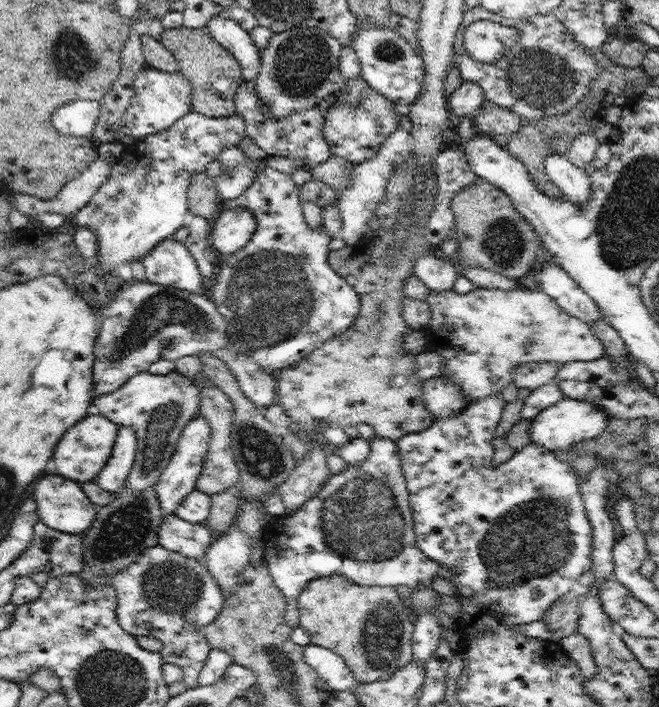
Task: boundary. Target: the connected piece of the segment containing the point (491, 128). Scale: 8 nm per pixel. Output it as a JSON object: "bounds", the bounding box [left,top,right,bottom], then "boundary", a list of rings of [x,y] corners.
{"bounds":[474,99,522,137],"boundary":[[[485,99],[478,110],[474,128],[479,134],[484,133],[493,137],[498,134],[508,136],[518,132],[521,124],[522,118],[519,111],[513,108],[511,110],[502,108]]]}

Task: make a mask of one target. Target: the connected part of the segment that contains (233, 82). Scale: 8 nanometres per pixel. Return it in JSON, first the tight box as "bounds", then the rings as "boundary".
{"bounds":[160,26,242,117],"boundary":[[[207,26],[202,28],[164,29],[160,34],[160,42],[180,64],[180,73],[192,84],[192,109],[207,117],[228,117],[236,113],[235,96],[242,72],[240,64],[232,54],[210,36]]]}

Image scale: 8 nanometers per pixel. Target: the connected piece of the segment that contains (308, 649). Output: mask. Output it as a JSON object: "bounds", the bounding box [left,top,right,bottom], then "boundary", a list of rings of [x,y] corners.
{"bounds":[304,643,362,691],"boundary":[[[310,643],[304,647],[304,660],[336,691],[354,690],[362,683],[354,678],[352,670],[333,650]]]}

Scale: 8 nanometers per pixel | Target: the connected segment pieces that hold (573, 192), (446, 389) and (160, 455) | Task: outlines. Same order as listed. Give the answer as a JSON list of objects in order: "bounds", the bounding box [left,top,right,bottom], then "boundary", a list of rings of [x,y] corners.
[{"bounds":[544,153,592,203],"boundary":[[[550,153],[544,157],[544,168],[550,180],[562,191],[564,200],[584,203],[590,199],[592,184],[589,172],[572,164],[568,157]]]},{"bounds":[423,376,467,418],"boundary":[[[440,376],[423,381],[423,390],[428,411],[433,418],[450,417],[467,408],[465,397],[454,382],[448,382]]]},{"bounds":[92,370,201,490],"boundary":[[[148,370],[130,377],[121,388],[95,398],[92,410],[118,425],[130,426],[136,431],[138,450],[123,490],[146,490],[148,486],[155,486],[174,454],[182,429],[194,415],[201,412],[201,389],[197,383],[178,372],[172,376],[155,375]]]}]

